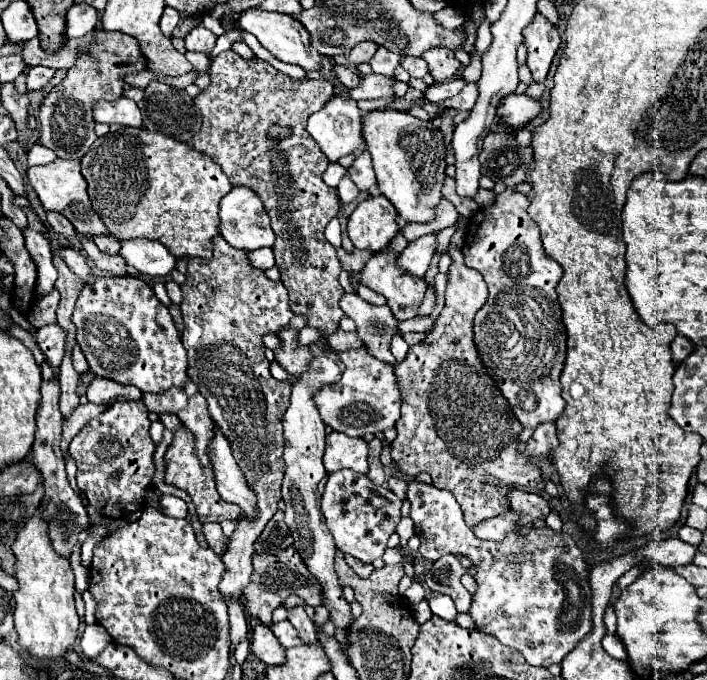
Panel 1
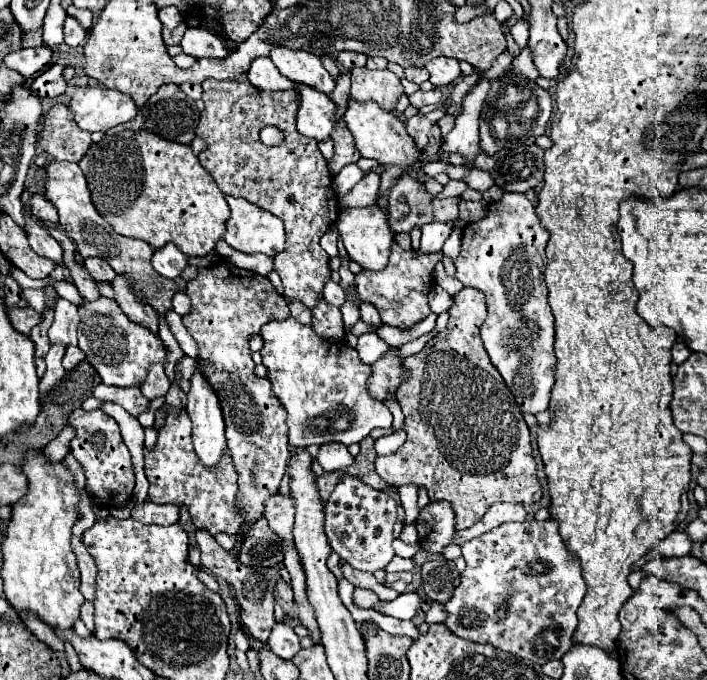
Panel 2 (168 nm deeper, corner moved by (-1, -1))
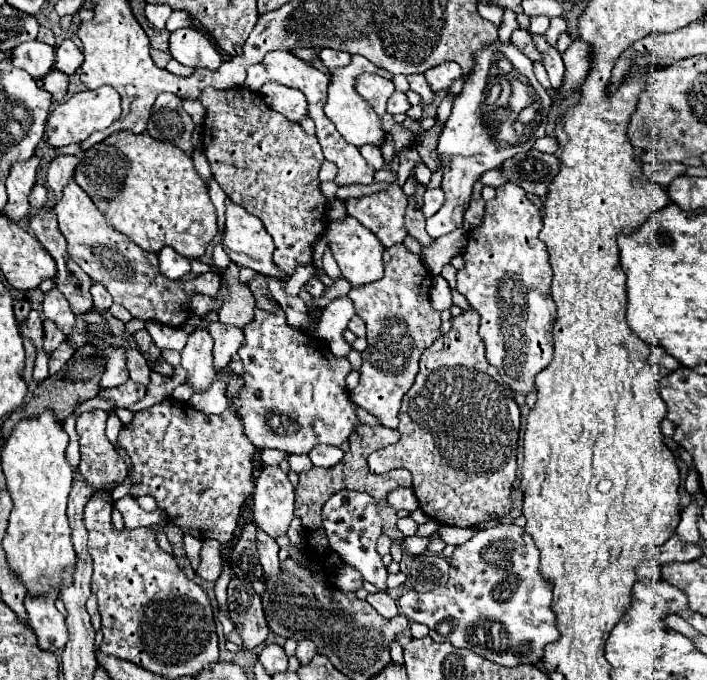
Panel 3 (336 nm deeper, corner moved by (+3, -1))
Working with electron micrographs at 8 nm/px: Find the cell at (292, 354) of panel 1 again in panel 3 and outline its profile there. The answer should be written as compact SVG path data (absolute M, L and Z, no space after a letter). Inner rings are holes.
M256 307L254 321L244 327L244 335L246 341L238 353L246 367L246 373L242 375L246 387L242 389L236 407L242 415L246 437L254 443L254 447L270 447L286 453L310 453L316 445L340 447L346 443L362 423L356 415L358 407L352 403L346 387L346 375L352 371L350 361L346 357L336 357L328 345L322 345L322 339L290 327L282 307L274 307L270 313Z

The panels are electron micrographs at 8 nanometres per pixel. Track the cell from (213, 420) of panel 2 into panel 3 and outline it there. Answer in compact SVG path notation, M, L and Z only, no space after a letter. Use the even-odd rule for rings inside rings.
M206 327L196 329L190 337L186 347L180 351L182 367L186 371L186 385L192 387L194 393L206 393L212 383L216 381L214 359L212 359L212 337Z

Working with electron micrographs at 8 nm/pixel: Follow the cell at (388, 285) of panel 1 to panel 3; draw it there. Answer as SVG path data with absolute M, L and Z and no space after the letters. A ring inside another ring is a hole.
M400 243L384 249L382 279L352 287L348 293L356 305L356 315L360 315L368 327L368 347L362 351L360 385L350 391L350 399L378 417L384 427L398 427L400 403L418 373L418 359L422 351L440 337L440 313L430 305L432 281L434 275L422 265L420 255L406 251Z

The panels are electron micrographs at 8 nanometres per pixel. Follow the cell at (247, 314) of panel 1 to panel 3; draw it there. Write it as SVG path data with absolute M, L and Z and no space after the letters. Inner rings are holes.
M222 367L222 369L218 371L218 375L220 375L220 377L224 379L224 383L226 383L226 397L228 397L228 401L234 401L234 399L238 397L238 391L240 391L242 385L244 385L242 375L230 371L228 367Z

